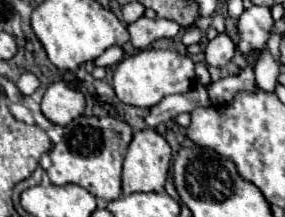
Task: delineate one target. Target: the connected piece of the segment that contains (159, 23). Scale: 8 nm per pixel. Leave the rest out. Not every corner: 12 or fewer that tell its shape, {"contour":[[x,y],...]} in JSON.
{"contour":[[146,16],[128,24],[130,42],[144,50],[154,40],[174,38],[180,24]]}

